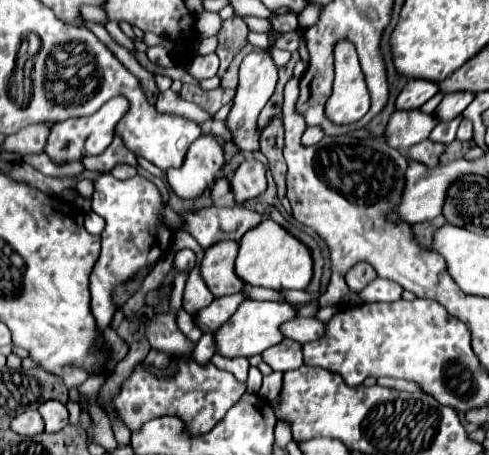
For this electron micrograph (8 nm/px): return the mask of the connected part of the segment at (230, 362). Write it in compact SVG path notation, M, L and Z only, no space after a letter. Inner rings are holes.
M215 354L211 358L211 362L215 362L219 368L223 370L229 370L239 382L245 382L247 380L247 372L249 372L249 360L239 356L239 358L225 358L225 356L219 356Z

